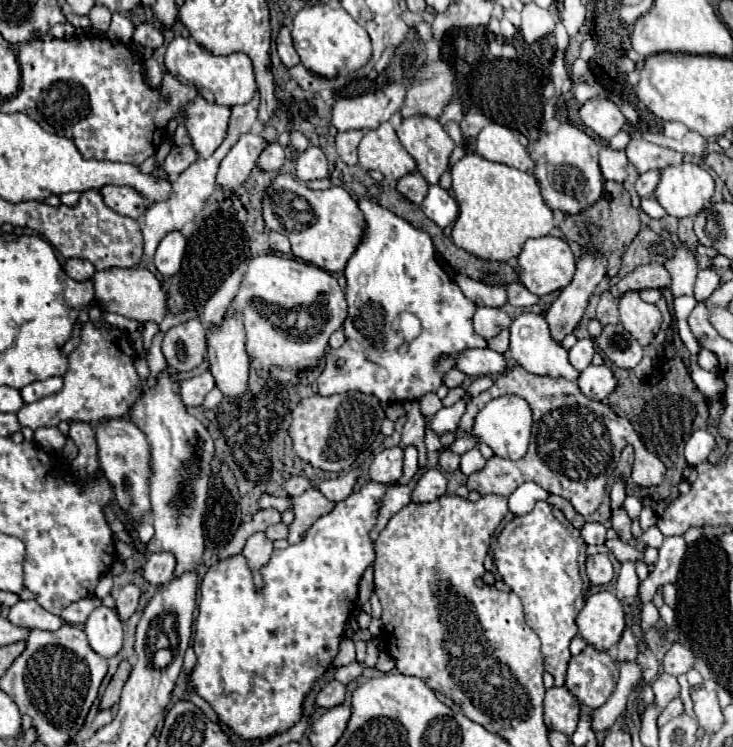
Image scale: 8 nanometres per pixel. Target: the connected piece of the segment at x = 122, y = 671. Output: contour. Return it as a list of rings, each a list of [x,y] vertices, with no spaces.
[[[123,660],[123,662],[119,664],[117,672],[113,674],[113,678],[111,678],[111,682],[109,682],[109,686],[107,686],[107,690],[105,690],[103,698],[101,698],[101,702],[99,702],[99,708],[101,708],[101,710],[111,708],[111,706],[115,706],[115,704],[119,702],[121,690],[123,690],[125,680],[129,678],[129,672],[131,672],[131,664],[129,664],[127,660]]]

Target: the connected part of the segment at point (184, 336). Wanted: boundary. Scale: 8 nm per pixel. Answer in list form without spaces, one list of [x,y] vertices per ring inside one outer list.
[[[193,318],[169,328],[163,336],[161,350],[171,368],[177,372],[191,372],[205,360],[205,326]]]

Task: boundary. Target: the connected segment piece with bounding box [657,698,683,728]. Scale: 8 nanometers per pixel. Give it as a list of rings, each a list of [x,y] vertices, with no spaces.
[[[675,698],[675,700],[671,700],[669,704],[667,704],[667,708],[659,714],[659,718],[657,718],[657,726],[661,728],[663,724],[667,724],[671,718],[675,718],[675,716],[679,716],[683,712],[683,702],[679,700],[679,698]]]

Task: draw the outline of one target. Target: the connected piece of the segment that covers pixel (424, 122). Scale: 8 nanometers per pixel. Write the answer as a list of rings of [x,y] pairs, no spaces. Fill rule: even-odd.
[[[411,116],[401,120],[397,136],[401,140],[401,144],[405,146],[405,150],[413,156],[413,160],[417,162],[417,170],[421,172],[421,176],[429,182],[429,184],[439,184],[441,174],[447,170],[449,166],[449,156],[455,144],[449,137],[449,134],[443,130],[443,126],[429,116]]]

